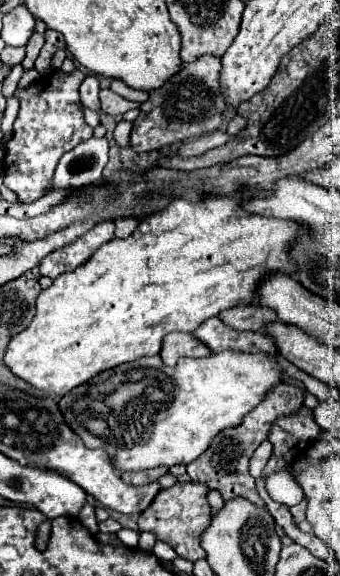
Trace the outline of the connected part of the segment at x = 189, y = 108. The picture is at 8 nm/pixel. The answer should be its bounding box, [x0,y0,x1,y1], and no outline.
[130,55,226,153]

